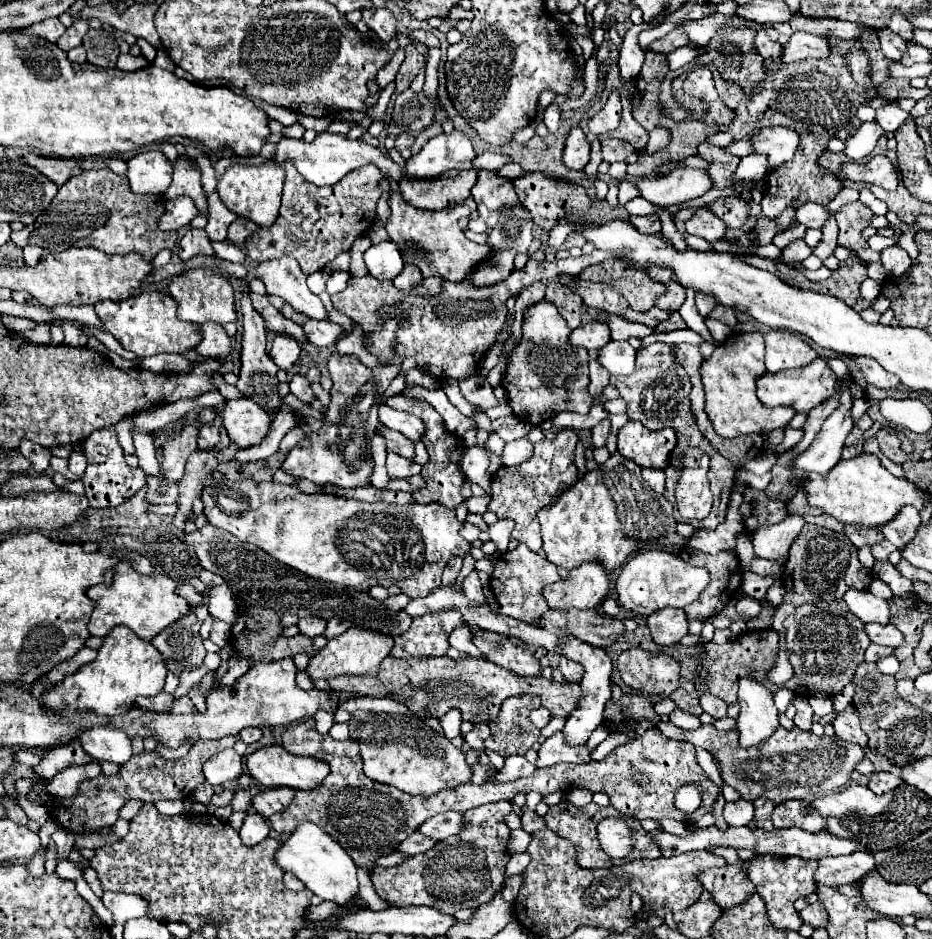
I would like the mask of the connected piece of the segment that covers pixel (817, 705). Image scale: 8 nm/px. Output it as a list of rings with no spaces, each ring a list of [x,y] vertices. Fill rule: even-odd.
[[[813,694],[809,698],[809,704],[817,716],[825,716],[833,712],[833,700],[827,694]]]

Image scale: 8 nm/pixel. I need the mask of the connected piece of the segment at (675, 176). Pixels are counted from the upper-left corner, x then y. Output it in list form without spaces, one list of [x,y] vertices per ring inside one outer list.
[[[675,168],[665,176],[645,178],[637,182],[637,188],[641,196],[651,204],[673,206],[703,196],[713,188],[713,180],[705,170]]]

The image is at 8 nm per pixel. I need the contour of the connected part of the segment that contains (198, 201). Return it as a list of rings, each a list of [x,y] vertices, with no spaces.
[[[179,156],[173,162],[173,182],[165,192],[167,200],[177,198],[177,196],[189,196],[195,202],[199,214],[203,214],[203,216],[209,214],[207,194],[205,194],[205,190],[201,186],[201,172],[193,164],[193,160],[187,158],[187,156]]]

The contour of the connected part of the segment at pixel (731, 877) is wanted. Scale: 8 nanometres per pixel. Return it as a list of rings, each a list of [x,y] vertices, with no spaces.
[[[739,866],[709,868],[697,874],[697,880],[721,908],[741,904],[741,900],[745,900],[755,890],[749,878],[745,878],[745,870],[741,870]]]

